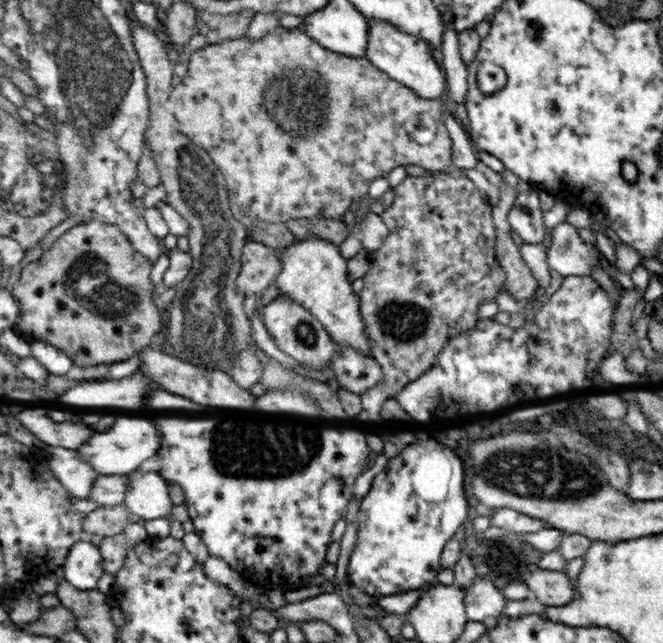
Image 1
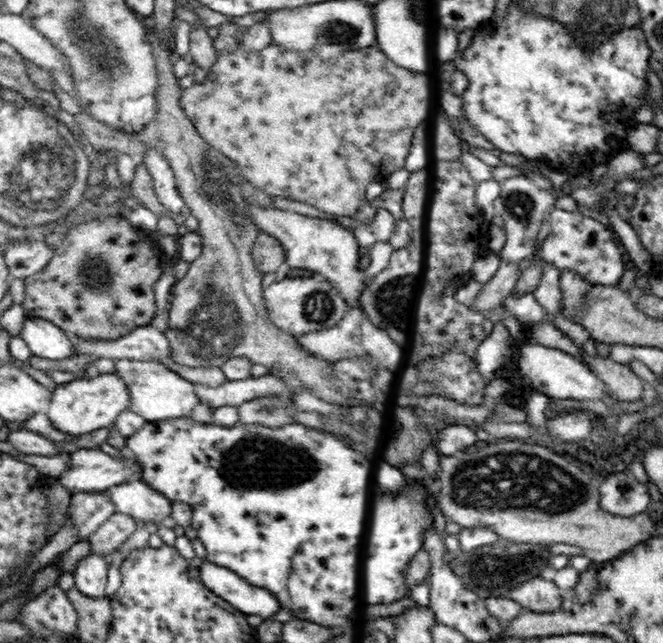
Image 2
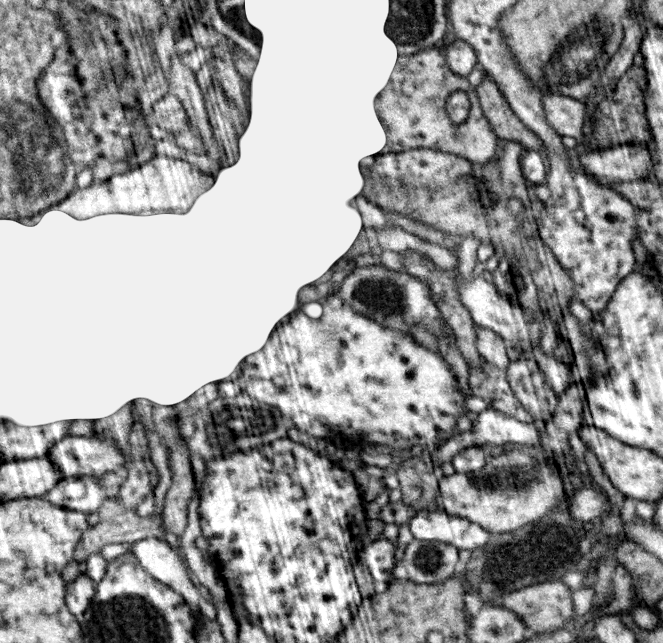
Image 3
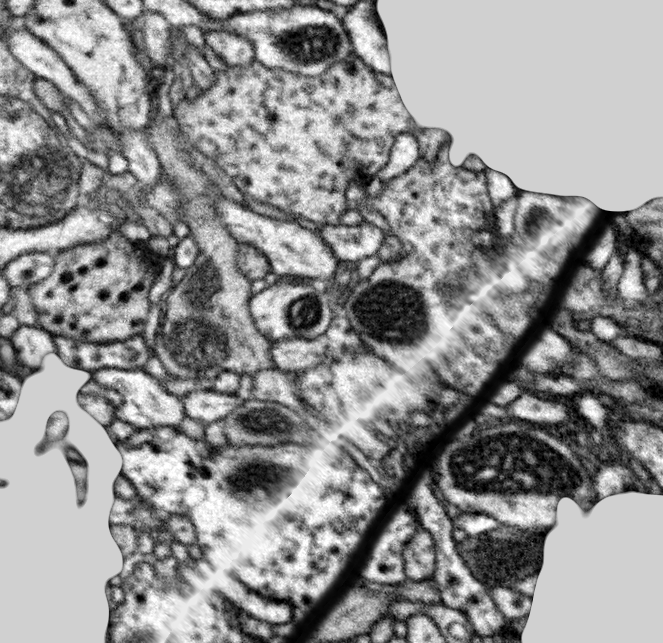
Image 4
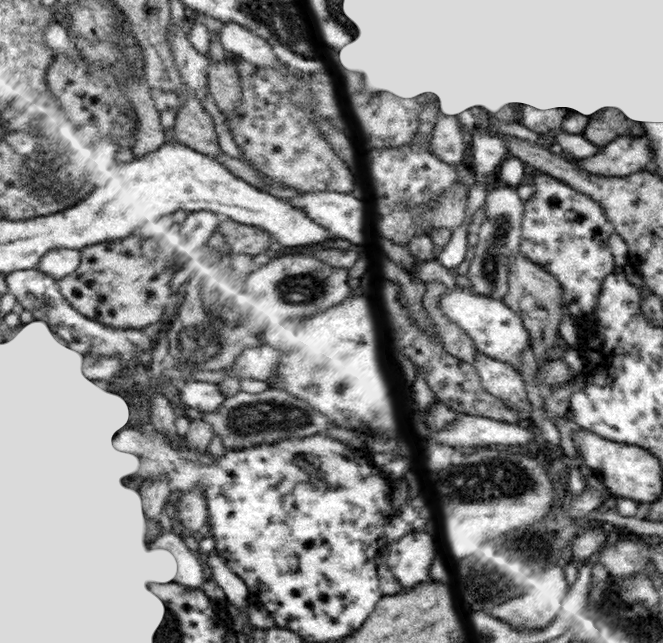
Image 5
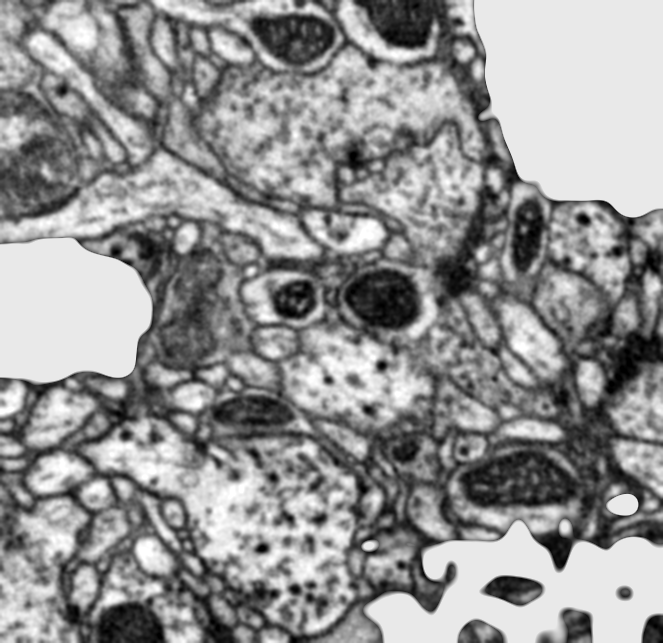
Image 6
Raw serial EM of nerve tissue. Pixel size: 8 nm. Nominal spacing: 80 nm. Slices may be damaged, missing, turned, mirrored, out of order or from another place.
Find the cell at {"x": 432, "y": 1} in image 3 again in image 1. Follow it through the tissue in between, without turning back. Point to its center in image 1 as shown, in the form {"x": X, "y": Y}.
{"x": 403, "y": 57}

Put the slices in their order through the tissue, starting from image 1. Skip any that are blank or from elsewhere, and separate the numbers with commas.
1, 2, 4, 6, 5, 3

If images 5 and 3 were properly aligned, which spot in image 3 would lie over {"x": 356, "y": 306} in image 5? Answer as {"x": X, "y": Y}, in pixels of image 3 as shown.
{"x": 333, "y": 319}

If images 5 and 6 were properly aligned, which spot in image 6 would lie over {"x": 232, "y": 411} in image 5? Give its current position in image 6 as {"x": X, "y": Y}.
{"x": 213, "y": 411}

